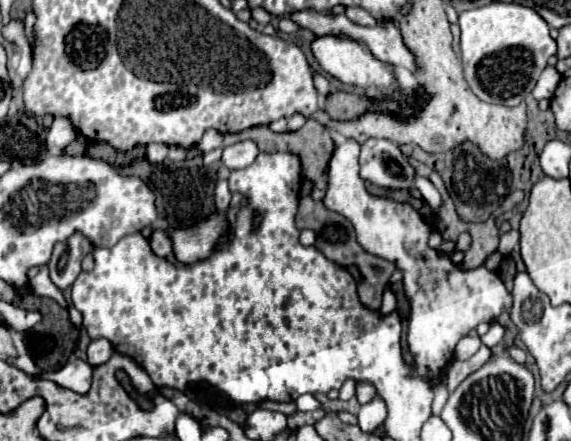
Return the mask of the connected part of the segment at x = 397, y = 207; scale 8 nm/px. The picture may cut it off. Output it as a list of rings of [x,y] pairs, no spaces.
[[[352,139],[344,141],[336,147],[334,157],[330,161],[330,173],[328,173],[328,191],[324,197],[324,205],[330,211],[342,213],[356,229],[358,243],[366,253],[372,253],[376,257],[382,257],[396,265],[396,269],[402,271],[402,285],[406,299],[410,301],[410,317],[408,317],[408,349],[412,353],[412,377],[422,377],[428,381],[440,379],[446,373],[448,363],[454,357],[456,343],[466,337],[472,329],[476,329],[480,323],[492,323],[502,313],[510,313],[512,309],[512,295],[506,291],[504,283],[494,271],[488,271],[484,265],[478,269],[458,269],[458,265],[452,263],[448,255],[442,255],[428,247],[426,239],[430,235],[430,227],[426,219],[416,213],[408,203],[396,203],[392,199],[374,197],[366,191],[362,177],[358,175],[358,155],[360,145]]]

